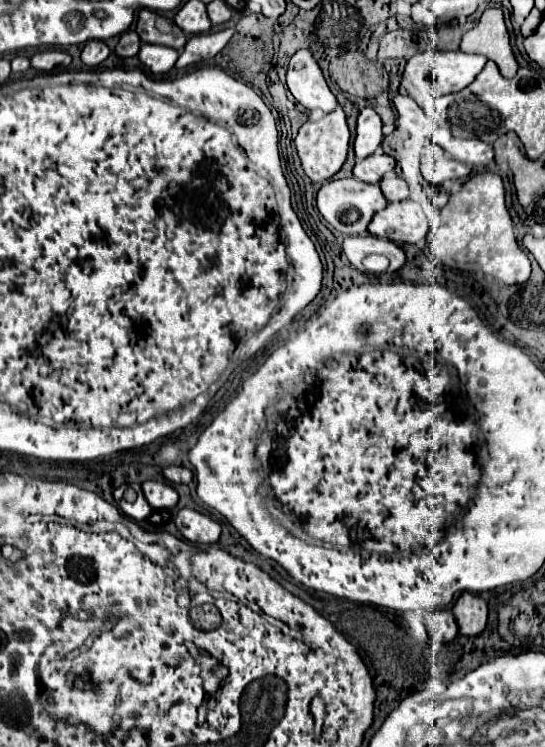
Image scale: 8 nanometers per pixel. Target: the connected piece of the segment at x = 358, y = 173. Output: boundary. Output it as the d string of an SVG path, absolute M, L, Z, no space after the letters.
M373 153L353 167L353 175L367 183L379 183L381 177L395 169L395 159L383 153Z

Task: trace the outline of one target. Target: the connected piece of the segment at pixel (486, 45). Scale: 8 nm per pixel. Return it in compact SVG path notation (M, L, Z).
M497 7L485 9L479 23L463 35L461 51L479 53L497 63L503 77L515 77L517 61L511 51L509 33L503 21L503 11Z

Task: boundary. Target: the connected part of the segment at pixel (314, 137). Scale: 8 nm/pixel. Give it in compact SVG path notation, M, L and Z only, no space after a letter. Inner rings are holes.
M337 107L335 111L331 111L329 115L325 115L319 121L307 121L295 139L297 145L297 153L301 159L301 165L305 169L305 175L313 181L313 183L323 183L325 179L333 177L341 165L347 159L347 149L349 149L349 127L347 127L347 117L343 113L341 107Z

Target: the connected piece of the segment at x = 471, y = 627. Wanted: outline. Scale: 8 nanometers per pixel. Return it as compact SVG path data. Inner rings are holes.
M461 593L453 605L453 615L461 635L479 635L487 623L487 603L475 593Z

